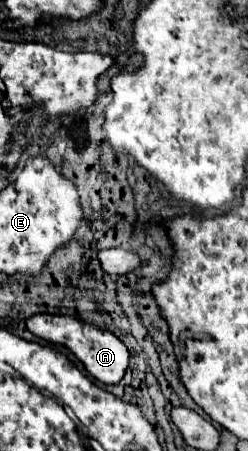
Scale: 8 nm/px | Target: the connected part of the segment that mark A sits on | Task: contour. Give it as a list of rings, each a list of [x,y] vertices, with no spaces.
[[[47,313],[29,317],[27,329],[45,341],[65,345],[67,349],[71,349],[77,355],[77,359],[85,365],[85,369],[101,383],[107,383],[107,385],[119,383],[125,375],[125,369],[129,365],[129,351],[123,345],[123,341],[119,341],[109,329],[85,323],[73,315],[47,315]]]

